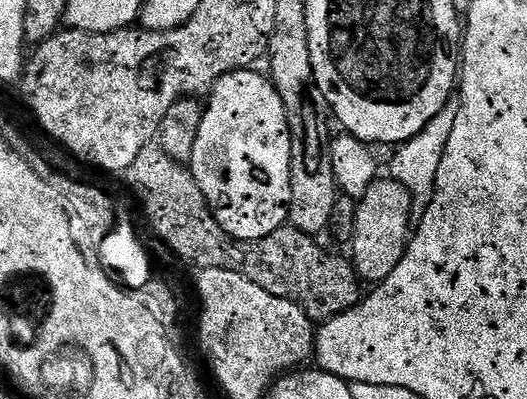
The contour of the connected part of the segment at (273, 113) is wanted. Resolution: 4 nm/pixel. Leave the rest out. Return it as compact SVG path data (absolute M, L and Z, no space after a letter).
M242 68L239 72L224 74L224 78L216 81L208 96L210 101L208 99L205 101L200 134L196 137L196 150L192 150L192 158L188 162L189 170L196 178L216 222L220 222L220 226L224 226L224 230L228 230L230 236L241 240L259 240L272 234L277 228L283 227L287 223L290 207L290 131L284 114L284 102L280 102L280 94L274 89L274 83L270 80L269 75L262 73L261 76L260 73L254 71L258 70Z

